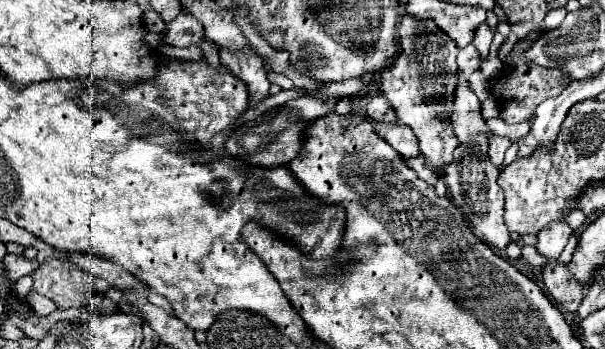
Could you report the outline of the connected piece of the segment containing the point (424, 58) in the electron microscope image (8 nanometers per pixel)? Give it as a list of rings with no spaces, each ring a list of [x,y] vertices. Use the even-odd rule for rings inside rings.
[[[430,20],[432,30],[428,34],[410,36],[408,40],[402,40],[402,54],[394,60],[392,66],[388,66],[380,74],[380,90],[390,98],[394,112],[398,116],[398,122],[412,128],[412,132],[418,138],[420,152],[426,156],[428,164],[440,174],[440,168],[448,162],[452,162],[452,152],[458,146],[458,138],[454,136],[454,130],[448,130],[450,124],[444,116],[438,116],[430,104],[444,96],[452,96],[454,92],[454,70],[458,70],[456,54],[458,48],[454,46],[452,38],[438,30],[436,24]]]

